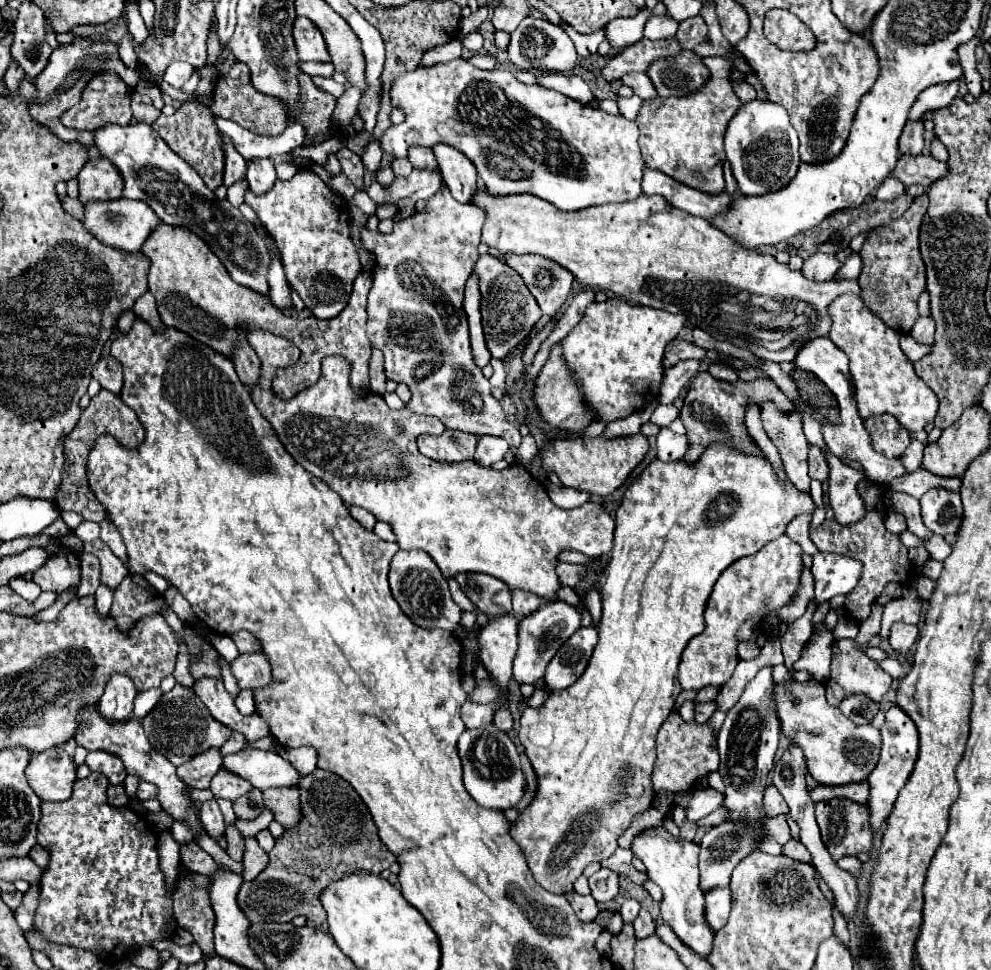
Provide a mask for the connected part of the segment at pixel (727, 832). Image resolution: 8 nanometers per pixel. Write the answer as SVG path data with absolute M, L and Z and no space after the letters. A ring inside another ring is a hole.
M720 823L716 827L712 827L700 843L702 851L700 851L700 885L704 891L710 891L714 887L728 887L730 883L730 875L732 869L750 853L756 851L756 843L752 843L752 831L748 831L748 827L744 827L744 823Z

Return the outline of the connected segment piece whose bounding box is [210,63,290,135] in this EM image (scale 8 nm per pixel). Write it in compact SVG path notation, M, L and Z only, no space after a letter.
M234 63L228 73L220 75L220 79L214 87L210 109L216 117L224 117L234 123L240 123L242 127L250 129L256 135L278 135L280 131L284 131L290 125L288 105L284 107L282 99L272 99L272 95L264 95L264 93L256 91L252 87L248 67L244 63Z

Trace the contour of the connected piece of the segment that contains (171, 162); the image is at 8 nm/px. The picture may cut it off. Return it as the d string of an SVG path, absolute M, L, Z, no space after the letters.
M136 123L126 127L102 127L96 131L96 147L102 157L110 159L122 173L122 197L146 201L164 223L186 227L204 239L236 283L258 293L270 293L266 275L272 259L264 237L258 235L254 223L246 221L236 207L232 207L226 199L218 199L214 191L206 187L202 177L184 159L180 159L180 155L176 155L150 125Z

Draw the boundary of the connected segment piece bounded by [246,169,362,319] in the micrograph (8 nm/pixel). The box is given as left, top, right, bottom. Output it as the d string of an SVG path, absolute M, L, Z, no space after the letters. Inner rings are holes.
M300 169L290 181L278 179L274 183L274 187L270 191L266 191L264 195L252 195L252 191L248 189L246 205L250 205L256 211L260 223L274 237L274 241L280 249L280 255L282 255L286 279L288 279L290 287L298 291L304 305L314 313L316 319L336 317L348 305L348 299L352 293L352 283L354 283L356 275L362 271L360 261L358 261L358 251L350 237L350 221L348 221L350 215L348 215L348 205L346 205L344 197L334 193L312 171Z

